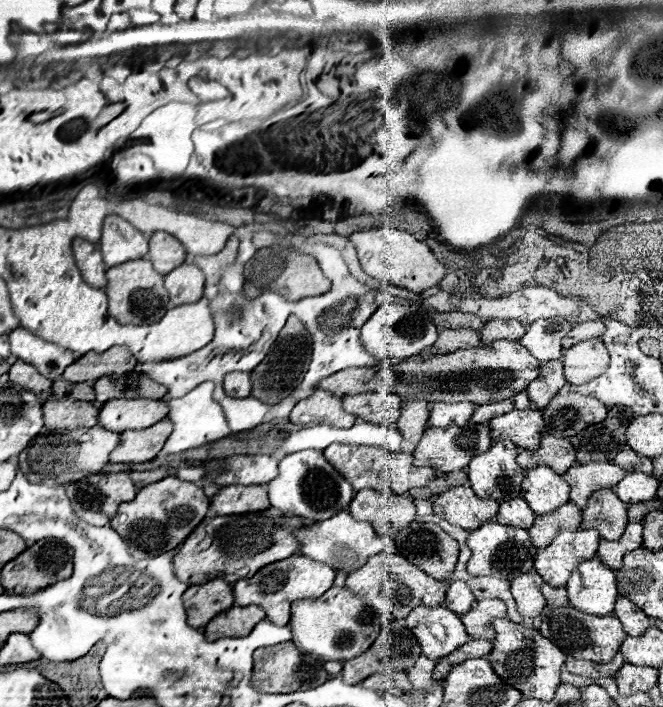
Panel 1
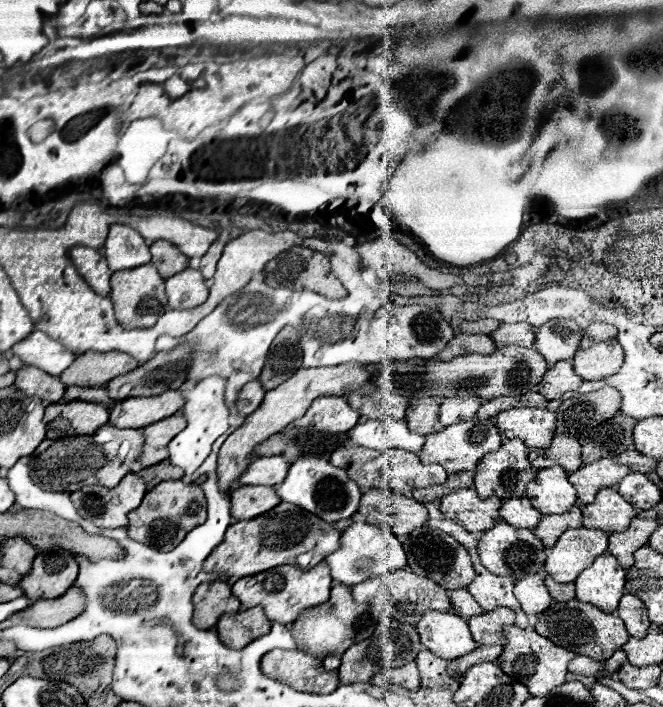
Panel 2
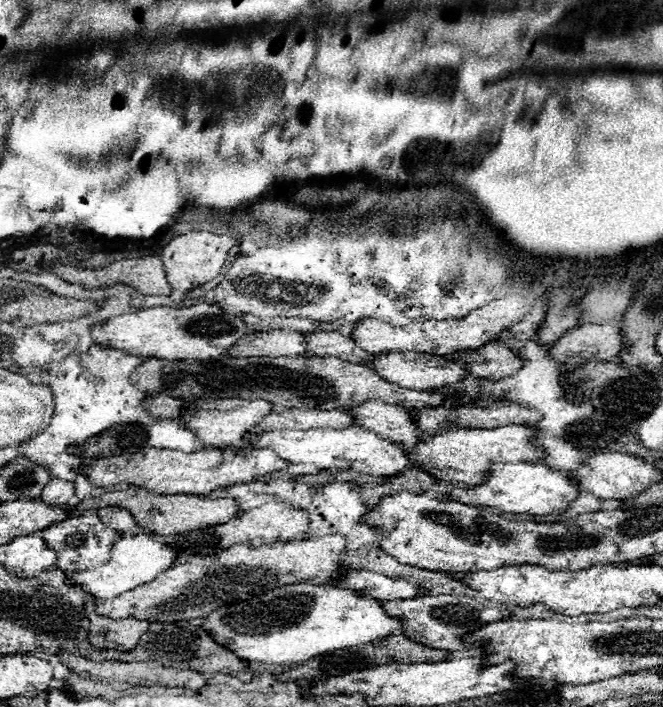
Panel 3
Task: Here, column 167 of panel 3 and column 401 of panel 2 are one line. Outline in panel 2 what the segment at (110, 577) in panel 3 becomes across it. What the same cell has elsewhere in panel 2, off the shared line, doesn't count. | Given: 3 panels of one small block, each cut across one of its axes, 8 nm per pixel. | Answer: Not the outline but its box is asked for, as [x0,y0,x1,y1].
[326,522,406,588]

